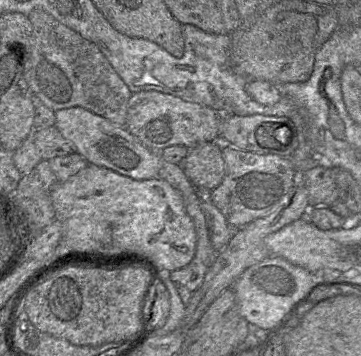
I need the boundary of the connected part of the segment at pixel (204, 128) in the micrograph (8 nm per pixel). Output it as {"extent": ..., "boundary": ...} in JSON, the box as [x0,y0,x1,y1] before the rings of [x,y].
{"extent":[125,90,224,152],"boundary":[[[154,90],[132,93],[128,101],[125,128],[154,152],[182,145],[190,149],[199,144],[220,141],[220,125],[224,115],[198,103]]]}

